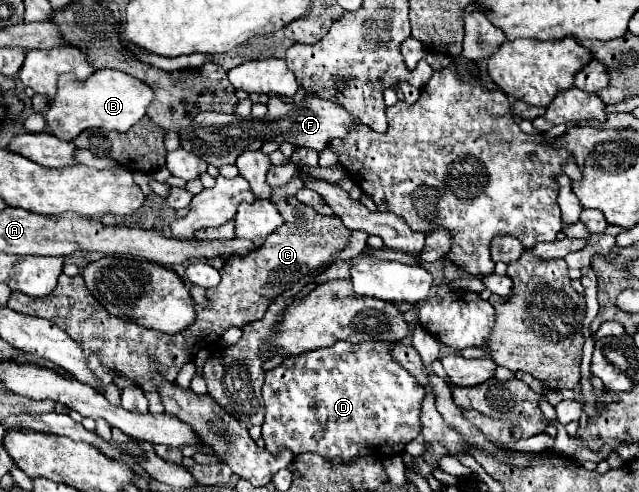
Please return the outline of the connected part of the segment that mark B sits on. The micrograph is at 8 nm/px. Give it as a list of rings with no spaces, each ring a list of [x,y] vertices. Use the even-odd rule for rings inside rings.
[[[116,69],[94,71],[94,75],[84,81],[74,79],[74,75],[60,75],[56,97],[52,99],[46,113],[46,125],[50,133],[62,141],[72,141],[82,131],[94,127],[124,133],[146,115],[146,107],[152,99],[154,93],[146,83]]]

